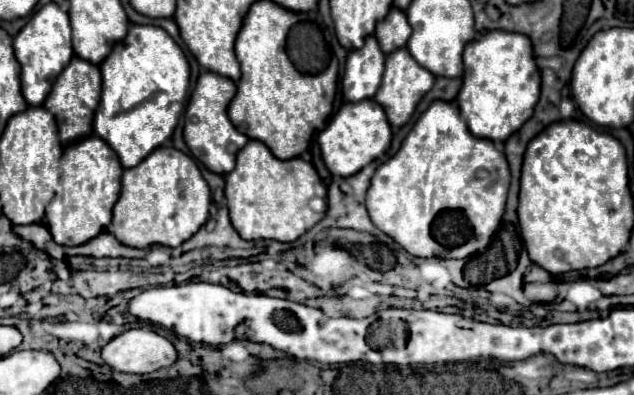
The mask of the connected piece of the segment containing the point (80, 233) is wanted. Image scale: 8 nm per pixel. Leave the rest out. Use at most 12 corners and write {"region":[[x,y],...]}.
{"region":[[101,137],[63,151],[43,223],[59,245],[105,231],[123,167]]}

